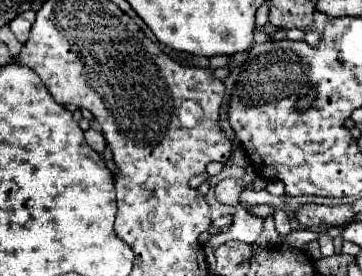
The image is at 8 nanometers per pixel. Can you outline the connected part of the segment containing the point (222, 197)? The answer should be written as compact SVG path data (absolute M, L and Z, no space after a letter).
M226 178L216 186L216 198L224 204L234 204L238 206L238 196L242 192L242 186L250 184L250 180L236 180L236 178Z

